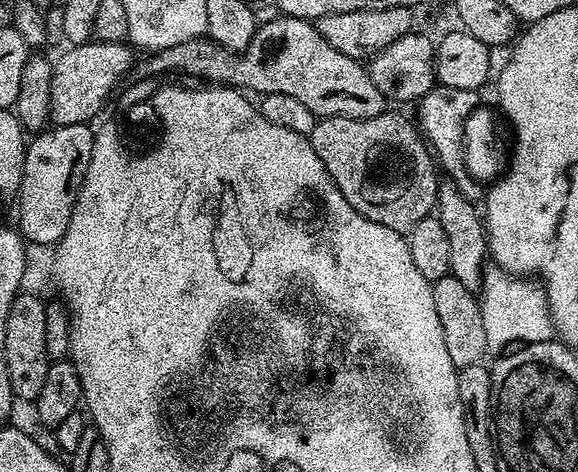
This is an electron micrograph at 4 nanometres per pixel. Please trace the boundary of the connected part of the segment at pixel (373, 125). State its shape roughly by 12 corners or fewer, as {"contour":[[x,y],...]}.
{"contour":[[392,110],[310,131],[346,202],[401,234],[433,215],[434,157]]}

